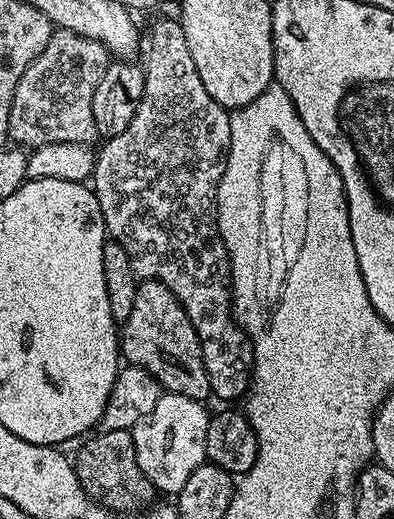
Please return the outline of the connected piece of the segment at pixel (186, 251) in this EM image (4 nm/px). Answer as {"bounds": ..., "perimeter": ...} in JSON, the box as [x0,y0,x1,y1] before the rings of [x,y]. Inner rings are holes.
{"bounds":[90,18,252,399],"perimeter":[[[179,18],[160,19],[152,27],[152,40],[147,40],[148,60],[143,60],[144,68],[144,96],[138,105],[138,113],[134,113],[134,121],[118,133],[118,137],[107,140],[104,148],[96,155],[96,169],[90,176],[91,186],[96,192],[96,200],[104,214],[104,225],[107,234],[115,242],[126,249],[130,257],[130,265],[134,269],[137,280],[157,279],[162,285],[170,289],[178,297],[178,301],[186,309],[194,329],[198,333],[198,341],[202,345],[202,361],[206,365],[206,373],[210,377],[212,395],[220,399],[236,399],[247,392],[252,377],[252,343],[248,334],[240,328],[236,322],[236,316],[232,309],[232,293],[230,290],[230,268],[228,265],[228,250],[224,248],[224,242],[218,229],[216,220],[216,186],[222,181],[222,173],[226,169],[228,150],[230,149],[230,111],[229,108],[218,105],[210,93],[206,93],[206,85],[202,85],[202,77],[198,77],[198,69],[194,65],[194,57],[190,57],[190,45],[186,45],[186,33],[182,33],[182,25]]]}

